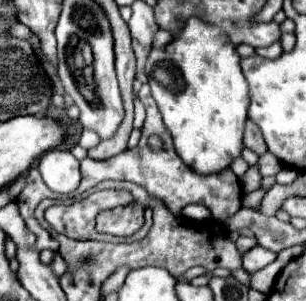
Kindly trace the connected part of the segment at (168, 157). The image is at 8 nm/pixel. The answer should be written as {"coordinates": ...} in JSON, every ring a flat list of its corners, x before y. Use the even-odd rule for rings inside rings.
{"coordinates":[[147,83,139,89,139,99,147,109,147,119,145,119,145,125,143,125,143,137,141,137,139,145,135,149,127,149,121,155,117,155,113,159,107,159,107,161,93,161,93,159,85,157,81,161,83,179,81,179,81,185,79,185,79,193,87,191,87,189,93,189,97,183,101,183,105,179,123,179,123,181,131,181,131,183,141,185,151,197,163,199,173,215,181,215,181,209,189,203,201,203,211,211,213,219,217,219,217,221,229,219,241,207,241,195,243,195,239,179,235,177,235,173,231,169,225,169,217,175,199,175,199,173,191,171,181,161,181,157,175,153,171,135,169,135,167,127,163,125,157,103,151,97,151,89,149,89],[151,135,157,135,163,141,163,147,159,151,153,151,149,147,147,139]]}

